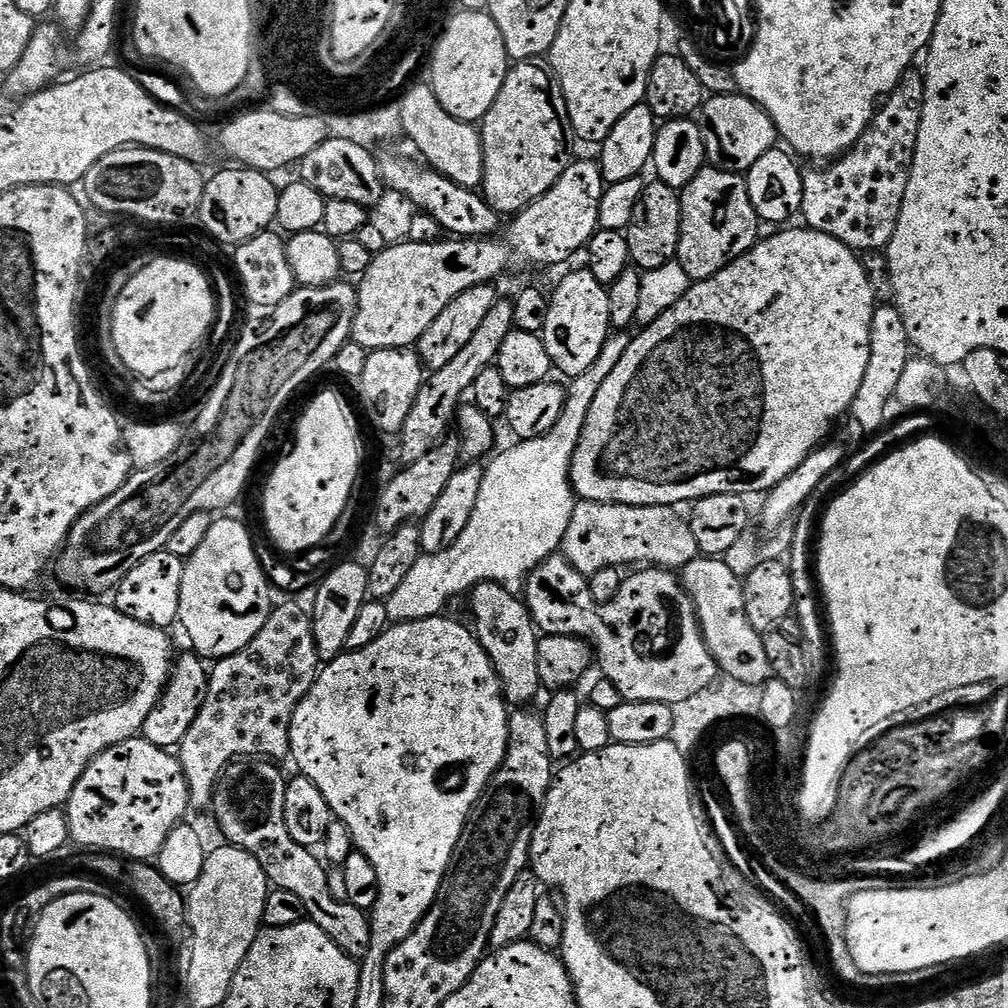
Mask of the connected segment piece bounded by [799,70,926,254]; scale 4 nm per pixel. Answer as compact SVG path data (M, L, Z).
M909 70L900 79L900 85L877 107L872 125L864 131L862 138L858 138L858 142L854 142L852 148L835 160L823 166L812 166L812 169L804 172L799 215L804 216L803 223L807 227L814 232L830 234L830 238L838 238L838 242L842 242L857 254L879 253L887 249L890 238L894 238L898 218L902 214L902 202L906 198L906 186L910 182L918 130L922 126L922 106L925 98L923 75L919 71Z

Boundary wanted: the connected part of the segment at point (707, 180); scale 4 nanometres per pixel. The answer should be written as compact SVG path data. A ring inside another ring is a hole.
M705 166L699 174L680 192L682 206L682 226L680 227L680 250L678 261L692 282L709 280L728 264L752 251L752 247L761 239L762 221L750 202L748 181L741 173L727 172L721 168Z

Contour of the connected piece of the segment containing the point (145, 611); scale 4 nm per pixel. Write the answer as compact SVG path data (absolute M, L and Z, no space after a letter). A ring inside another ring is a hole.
M166 550L150 554L150 558L142 558L142 562L138 562L138 566L134 566L134 570L130 570L130 574L126 574L126 578L122 578L122 582L115 588L114 607L122 614L126 614L126 618L134 618L134 622L142 622L146 626L154 626L165 630L171 629L171 624L175 625L180 618L182 574L184 573L185 563L185 557L175 556Z

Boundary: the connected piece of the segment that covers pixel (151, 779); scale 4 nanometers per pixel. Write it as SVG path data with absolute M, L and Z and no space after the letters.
M133 738L110 746L90 762L70 794L66 811L73 845L148 862L160 855L167 836L190 812L188 783L179 759L169 749Z

